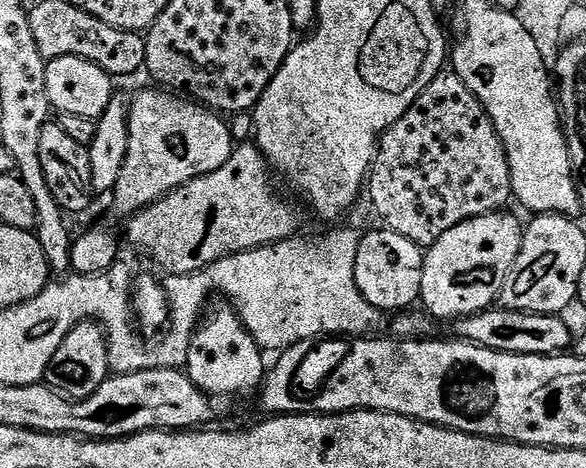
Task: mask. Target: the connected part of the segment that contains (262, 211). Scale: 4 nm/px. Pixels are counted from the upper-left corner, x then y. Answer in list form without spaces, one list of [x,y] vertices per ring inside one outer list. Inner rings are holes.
[[[242,142],[234,146],[231,157],[223,161],[215,173],[187,181],[158,203],[152,203],[132,216],[128,220],[129,239],[139,250],[146,251],[169,275],[194,275],[228,255],[238,255],[256,247],[268,247],[270,243],[292,239],[300,232],[297,230],[301,227],[301,211],[291,200],[273,191],[269,175],[271,168],[265,154],[252,142]]]

